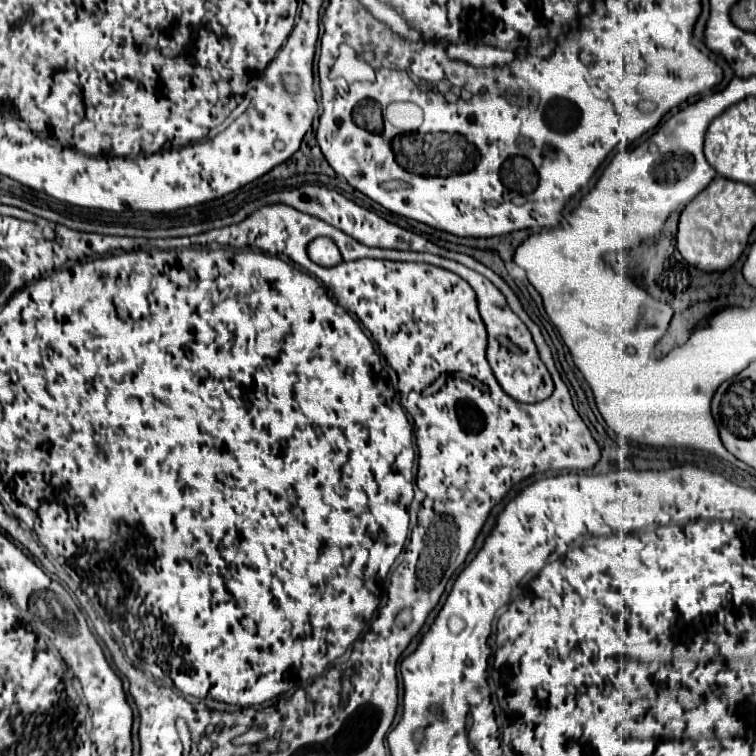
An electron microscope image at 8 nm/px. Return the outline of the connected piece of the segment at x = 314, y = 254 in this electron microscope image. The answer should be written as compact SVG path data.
M316 238L308 244L308 256L312 262L320 266L336 266L342 262L342 254L338 252L338 246L330 238Z

